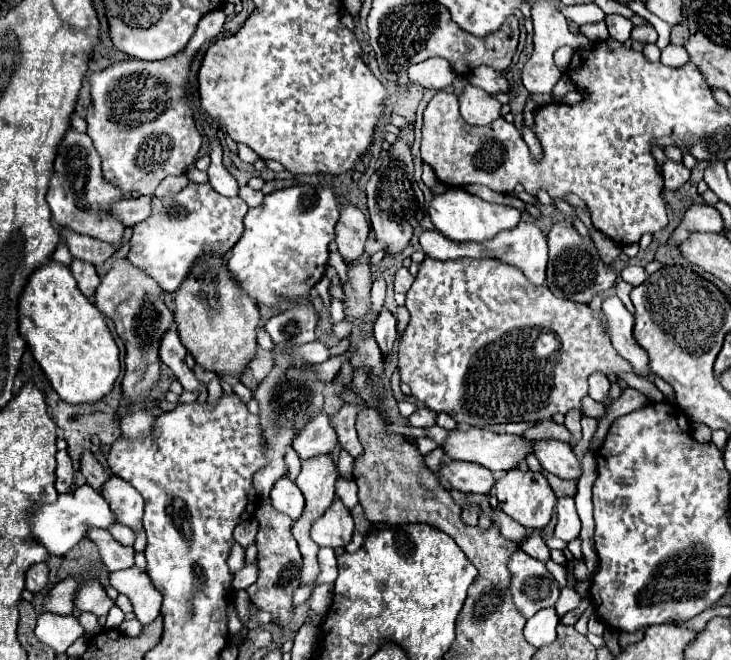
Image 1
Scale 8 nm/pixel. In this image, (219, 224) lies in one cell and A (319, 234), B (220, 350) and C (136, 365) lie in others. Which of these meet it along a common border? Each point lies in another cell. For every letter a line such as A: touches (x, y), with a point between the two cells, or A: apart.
A: touches (241, 234)
B: touches (194, 265)
C: touches (146, 273)

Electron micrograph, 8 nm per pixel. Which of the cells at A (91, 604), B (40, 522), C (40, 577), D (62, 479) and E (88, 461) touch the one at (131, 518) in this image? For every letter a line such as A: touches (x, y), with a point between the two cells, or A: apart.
A: apart
B: touches (109, 507)
C: apart
D: apart
E: touches (104, 483)

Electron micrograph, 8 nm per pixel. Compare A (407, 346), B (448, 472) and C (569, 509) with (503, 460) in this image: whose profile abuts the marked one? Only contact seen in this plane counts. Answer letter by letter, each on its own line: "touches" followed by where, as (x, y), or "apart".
A: touches (472, 426)
B: touches (473, 463)
C: apart

